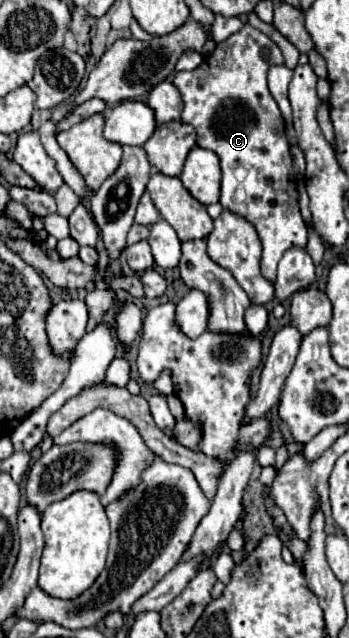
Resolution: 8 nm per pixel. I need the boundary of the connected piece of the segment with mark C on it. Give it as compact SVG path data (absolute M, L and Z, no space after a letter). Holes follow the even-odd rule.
M245 23L229 39L217 43L215 51L201 67L175 73L173 83L181 91L185 103L181 121L195 127L199 147L219 155L223 171L221 205L255 225L263 245L261 273L269 281L275 281L281 255L289 247L307 245L307 225L299 213L295 169L285 137L285 121L267 87L269 63L283 65L279 45ZM261 47L271 49L269 61L259 55Z

